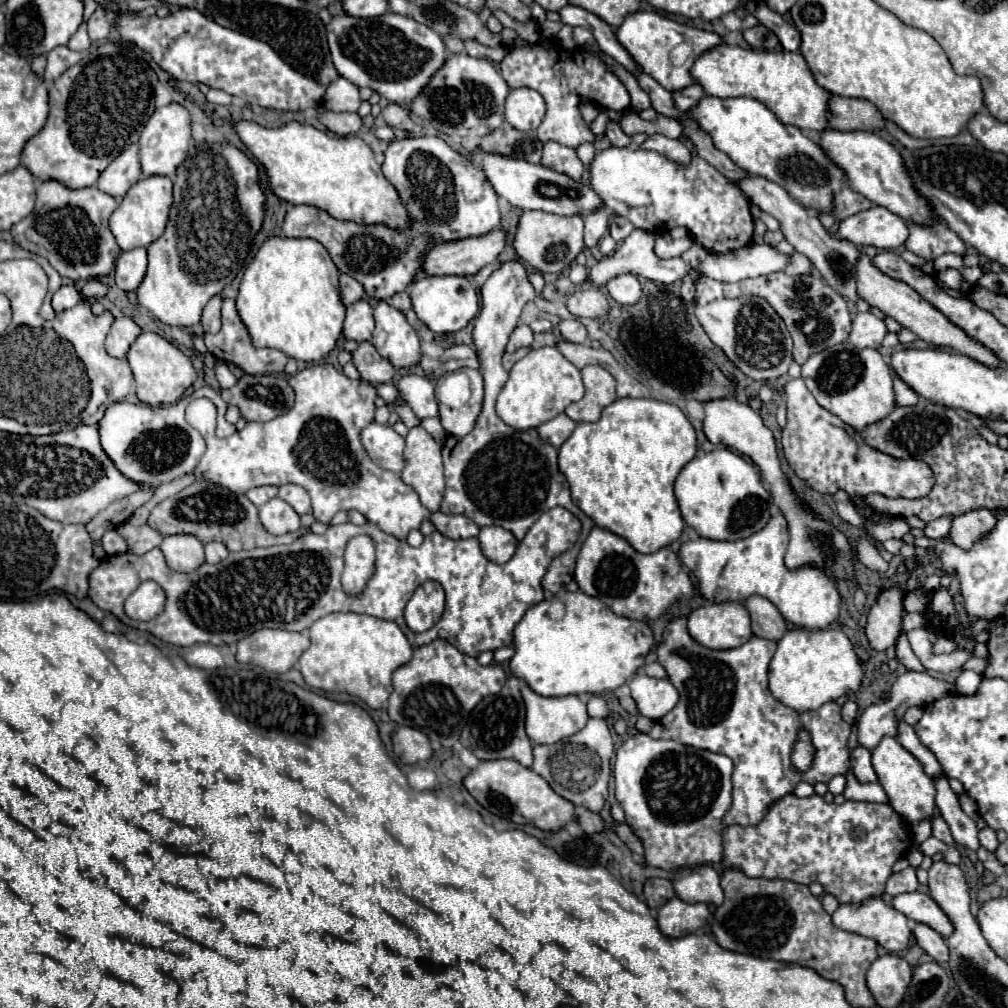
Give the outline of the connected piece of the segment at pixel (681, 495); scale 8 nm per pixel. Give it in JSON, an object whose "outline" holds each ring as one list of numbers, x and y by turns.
{"outline":[[722,448,690,460,676,478,674,494,682,518,700,538,710,540,742,540,760,532,770,520,770,494,760,482,760,474,752,462,740,454]]}

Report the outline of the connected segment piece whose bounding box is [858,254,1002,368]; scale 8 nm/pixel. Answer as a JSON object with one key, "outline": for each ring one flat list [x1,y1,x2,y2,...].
{"outline":[[862,254,860,264,858,264,858,280,860,280,860,298,864,298,870,306,882,310,886,316,898,320,904,328,912,330,920,340,938,346,938,348,950,348,954,352,960,352,988,368,998,368,1002,364,1002,360,984,344,980,344,978,340,970,338,962,328,958,328,956,324,952,324,940,310,936,310,932,304,928,304,916,290,912,290,908,284,892,280,888,276,884,276,868,256]]}

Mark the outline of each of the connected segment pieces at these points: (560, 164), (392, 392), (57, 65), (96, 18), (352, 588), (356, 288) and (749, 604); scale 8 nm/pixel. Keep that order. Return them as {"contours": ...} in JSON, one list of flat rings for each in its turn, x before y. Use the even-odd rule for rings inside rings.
{"contours":[[[546,142,544,144,544,152,542,152,542,166,552,168,556,172,562,172,566,176,570,176,572,180,580,180,584,166,580,162,580,158,576,156,574,148,568,148,564,144,558,142]],[[392,382,380,384,380,386,376,388,376,392,378,392,378,396,384,398,386,404,406,404,406,402,400,398,400,392,398,392,396,384,392,384]],[[60,46,60,48,54,48,52,52,46,54,46,82,52,82,56,80,56,76,60,76,66,68,70,68,72,64,80,62,82,54,80,52,70,52,66,46]],[[98,6,96,12,88,18,88,36,92,40,106,40,108,34,116,28,116,22,118,22,120,14,114,12,114,10,108,10,104,6]],[[364,552,364,554,354,554,354,558,344,558,344,560,346,560,344,574,342,574,344,590,348,594,362,592,368,576,372,576,374,554,372,552]],[[340,274,340,288,342,288,342,302,346,306,354,304,364,296,364,286,348,274]],[[750,596,744,606,752,616,752,634,766,640,780,640,786,634,786,620,770,600]]]}

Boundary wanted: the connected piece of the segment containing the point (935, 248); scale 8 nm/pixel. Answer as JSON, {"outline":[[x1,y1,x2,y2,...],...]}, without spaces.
{"outline":[[932,222,930,226,908,224,908,228,910,228,910,236,904,246,926,260,934,260,946,252,954,252,962,256,966,250,966,244,958,238,958,234,952,232,942,222]]}

